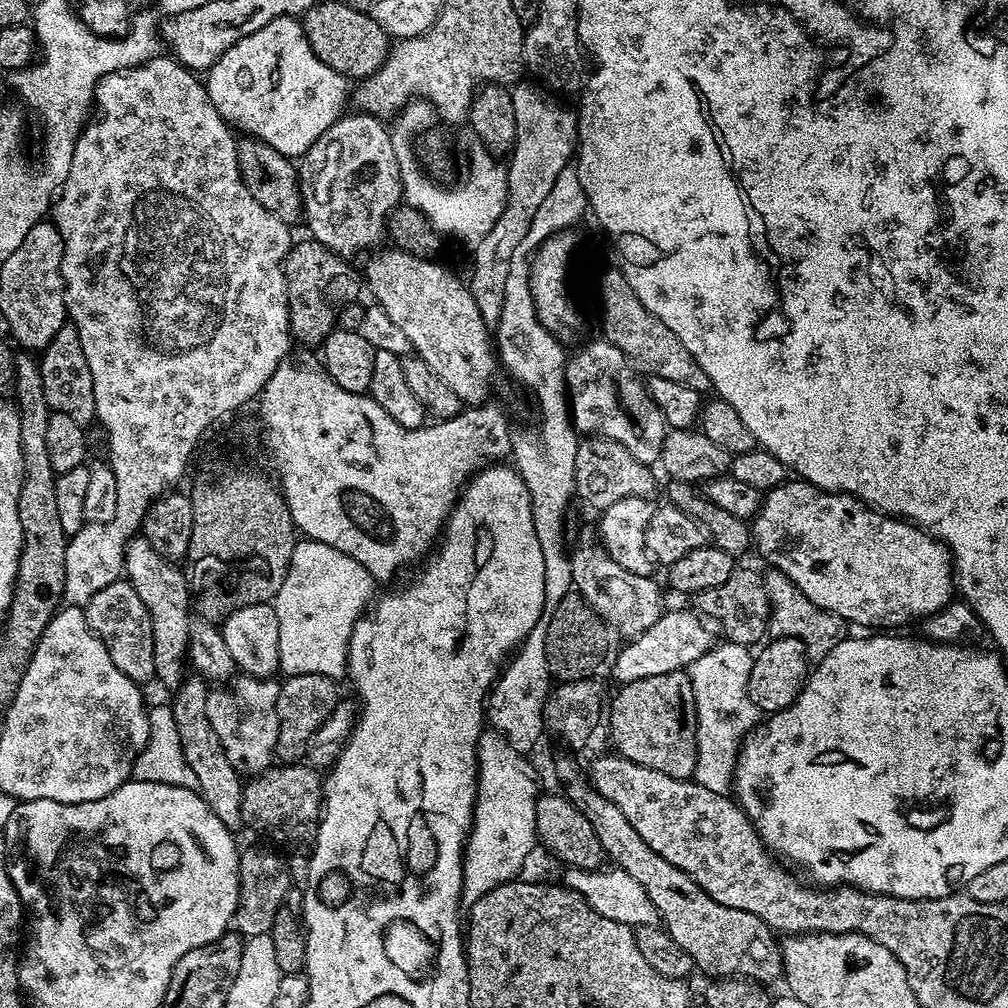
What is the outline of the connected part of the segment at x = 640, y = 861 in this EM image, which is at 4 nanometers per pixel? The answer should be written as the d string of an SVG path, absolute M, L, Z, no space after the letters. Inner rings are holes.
M560 756L556 760L556 780L561 784L563 795L590 822L605 857L615 867L620 868L650 898L656 908L656 915L662 928L693 959L695 967L710 978L743 978L757 985L772 984L781 979L784 971L784 959L780 953L780 944L774 939L774 933L760 916L734 906L722 906L714 902L690 874L670 866L662 854L654 854L646 842L642 842L638 830L626 822L626 814L592 787L592 781L580 769L580 764L572 756Z

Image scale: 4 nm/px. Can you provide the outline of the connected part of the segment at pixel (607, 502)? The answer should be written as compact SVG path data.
M589 435L577 446L575 495L595 510L609 508L614 506L614 502L622 502L622 498L631 496L652 498L656 492L656 476L652 471L649 465L634 458L626 446L605 436Z

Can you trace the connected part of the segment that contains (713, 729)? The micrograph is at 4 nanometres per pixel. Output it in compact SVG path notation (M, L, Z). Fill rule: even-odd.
M717 643L688 669L695 692L696 760L692 778L706 790L727 795L734 782L743 739L759 723L760 711L748 692L754 656L747 645Z

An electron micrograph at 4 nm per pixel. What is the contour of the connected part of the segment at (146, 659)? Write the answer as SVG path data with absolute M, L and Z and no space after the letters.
M127 578L110 582L110 586L103 587L90 598L88 604L83 605L84 616L92 631L99 636L106 646L110 658L114 658L114 666L126 674L136 684L144 686L146 682L155 677L154 666L154 634L150 614L146 606L142 606L142 598L138 598L138 590Z

